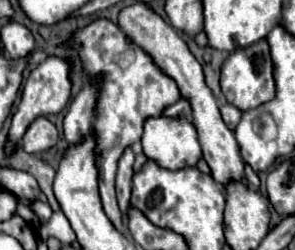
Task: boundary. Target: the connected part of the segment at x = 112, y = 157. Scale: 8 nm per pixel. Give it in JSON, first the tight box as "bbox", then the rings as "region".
{"bbox":[73,19,181,233],"region":[[[107,19],[93,21],[89,27],[81,29],[73,41],[81,51],[81,57],[85,61],[85,71],[89,75],[103,71],[103,75],[105,75],[103,93],[101,93],[99,105],[97,105],[97,117],[93,121],[93,127],[97,131],[97,153],[99,153],[99,157],[97,157],[99,193],[101,193],[101,203],[103,203],[103,209],[105,209],[105,215],[109,217],[109,221],[115,225],[115,229],[119,229],[121,233],[127,233],[121,213],[119,213],[117,197],[115,197],[117,161],[125,147],[129,147],[141,139],[145,119],[149,115],[151,117],[161,115],[163,109],[167,109],[169,105],[173,105],[175,101],[181,99],[181,93],[179,93],[179,87],[175,85],[175,79],[167,77],[155,65],[151,55],[145,53],[143,49],[139,49],[137,45],[131,45],[133,57],[129,61],[125,35],[121,33],[121,29],[115,23],[111,23]]]}

